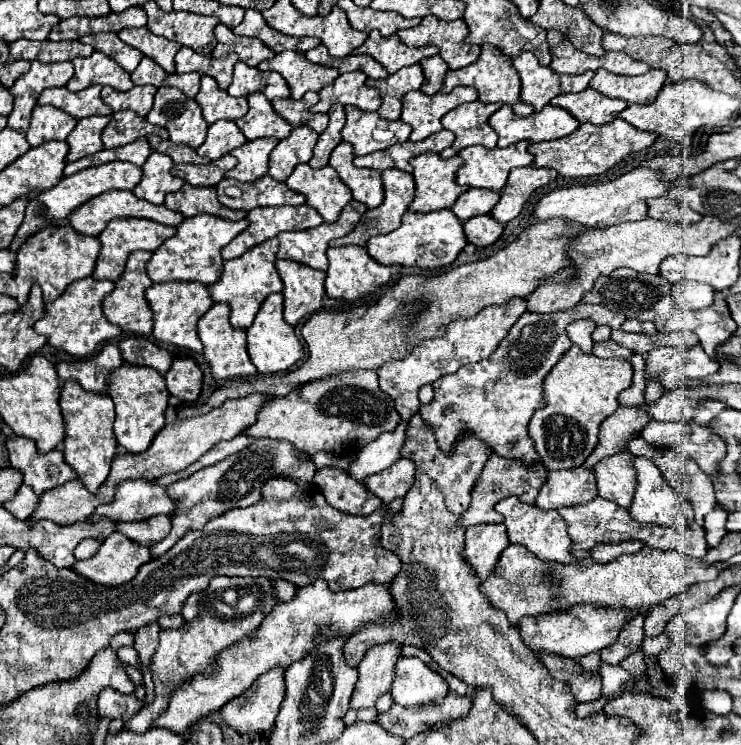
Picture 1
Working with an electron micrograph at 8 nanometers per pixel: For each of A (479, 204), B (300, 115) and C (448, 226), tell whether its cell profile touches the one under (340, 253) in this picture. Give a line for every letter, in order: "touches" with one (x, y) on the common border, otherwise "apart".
A: apart
B: apart
C: touches (380, 263)

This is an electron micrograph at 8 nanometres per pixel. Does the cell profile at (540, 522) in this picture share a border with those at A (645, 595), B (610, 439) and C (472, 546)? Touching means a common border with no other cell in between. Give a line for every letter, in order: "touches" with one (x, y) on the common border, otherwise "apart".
A: touches (539, 557)
B: apart
C: touches (506, 531)

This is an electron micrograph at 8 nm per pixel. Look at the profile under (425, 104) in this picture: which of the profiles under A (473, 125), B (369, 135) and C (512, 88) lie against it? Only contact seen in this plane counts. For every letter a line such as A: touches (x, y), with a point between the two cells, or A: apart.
A: touches (453, 109)
B: touches (406, 123)
C: touches (464, 85)

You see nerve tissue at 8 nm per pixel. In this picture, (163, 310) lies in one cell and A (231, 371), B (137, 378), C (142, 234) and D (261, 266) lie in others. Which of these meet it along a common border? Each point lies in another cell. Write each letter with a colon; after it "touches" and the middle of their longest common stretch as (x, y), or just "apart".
A: touches (197, 328)
B: apart
C: apart
D: touches (209, 294)

